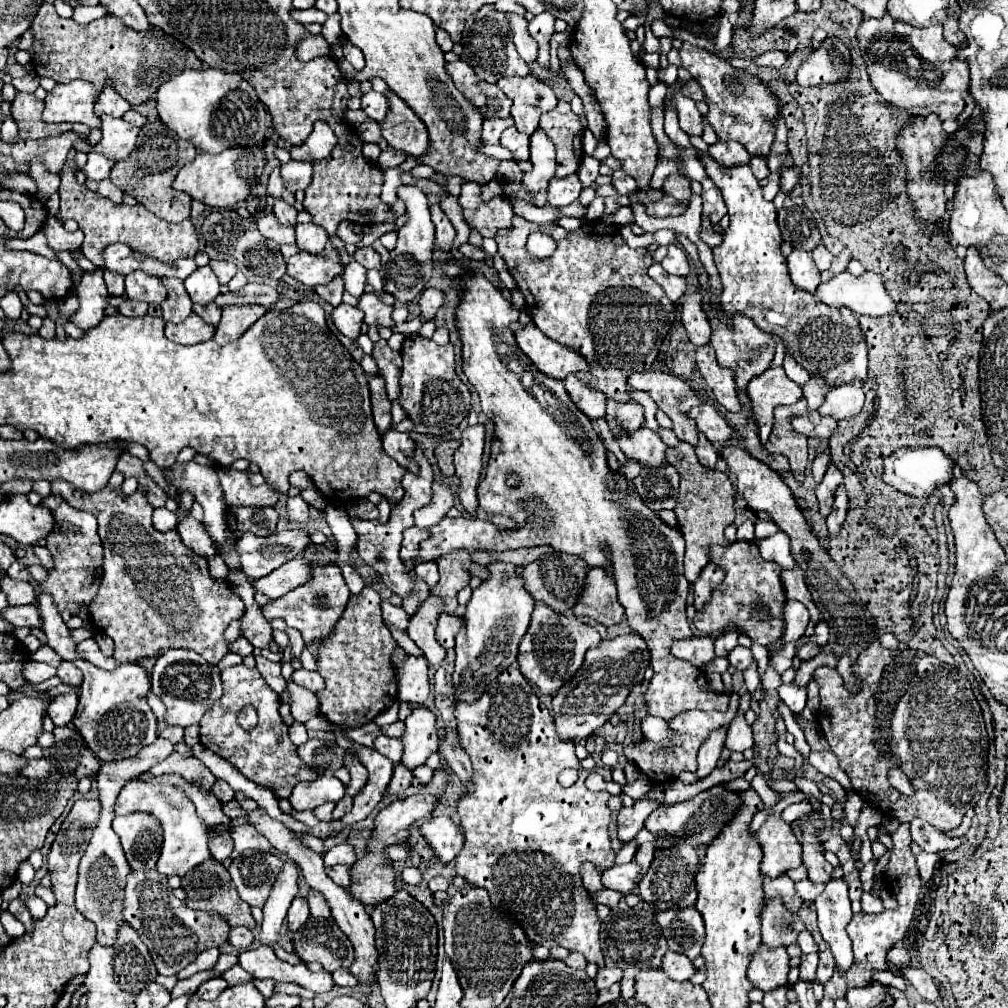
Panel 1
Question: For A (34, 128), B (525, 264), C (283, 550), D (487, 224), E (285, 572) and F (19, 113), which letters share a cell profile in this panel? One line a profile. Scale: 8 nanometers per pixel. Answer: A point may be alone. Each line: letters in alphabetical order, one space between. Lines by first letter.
A F
B
C
D
E

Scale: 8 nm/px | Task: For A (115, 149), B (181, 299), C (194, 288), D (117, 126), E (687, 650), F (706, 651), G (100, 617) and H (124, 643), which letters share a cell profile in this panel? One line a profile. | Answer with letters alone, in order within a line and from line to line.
A D
B
C
E F
G H

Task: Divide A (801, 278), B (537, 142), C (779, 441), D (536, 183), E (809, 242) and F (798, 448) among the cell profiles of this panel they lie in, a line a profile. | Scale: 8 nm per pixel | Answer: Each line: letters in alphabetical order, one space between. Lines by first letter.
A
B D
C F
E

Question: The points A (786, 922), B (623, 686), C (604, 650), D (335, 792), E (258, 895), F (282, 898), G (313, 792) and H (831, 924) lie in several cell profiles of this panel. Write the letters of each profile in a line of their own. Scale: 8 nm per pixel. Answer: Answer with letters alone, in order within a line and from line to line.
A
B C
D G
E
F
H

